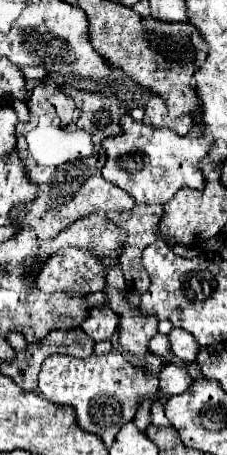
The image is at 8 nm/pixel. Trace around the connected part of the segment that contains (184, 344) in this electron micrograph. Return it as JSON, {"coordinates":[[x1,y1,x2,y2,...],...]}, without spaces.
{"coordinates":[[172,328,172,332,168,334,168,340,170,340,170,350,184,362,192,362,200,350,194,336,190,336,190,332,180,328]]}

